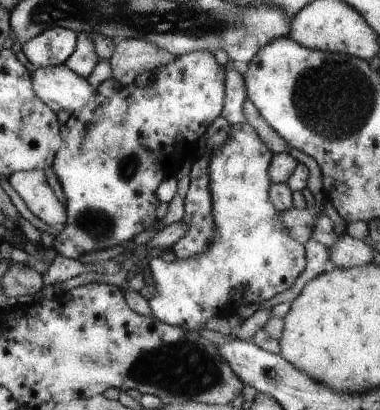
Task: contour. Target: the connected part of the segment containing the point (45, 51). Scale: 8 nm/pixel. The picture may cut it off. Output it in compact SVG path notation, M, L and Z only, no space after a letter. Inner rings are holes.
M50 28L17 44L28 61L39 68L62 65L74 53L77 33L66 28Z

